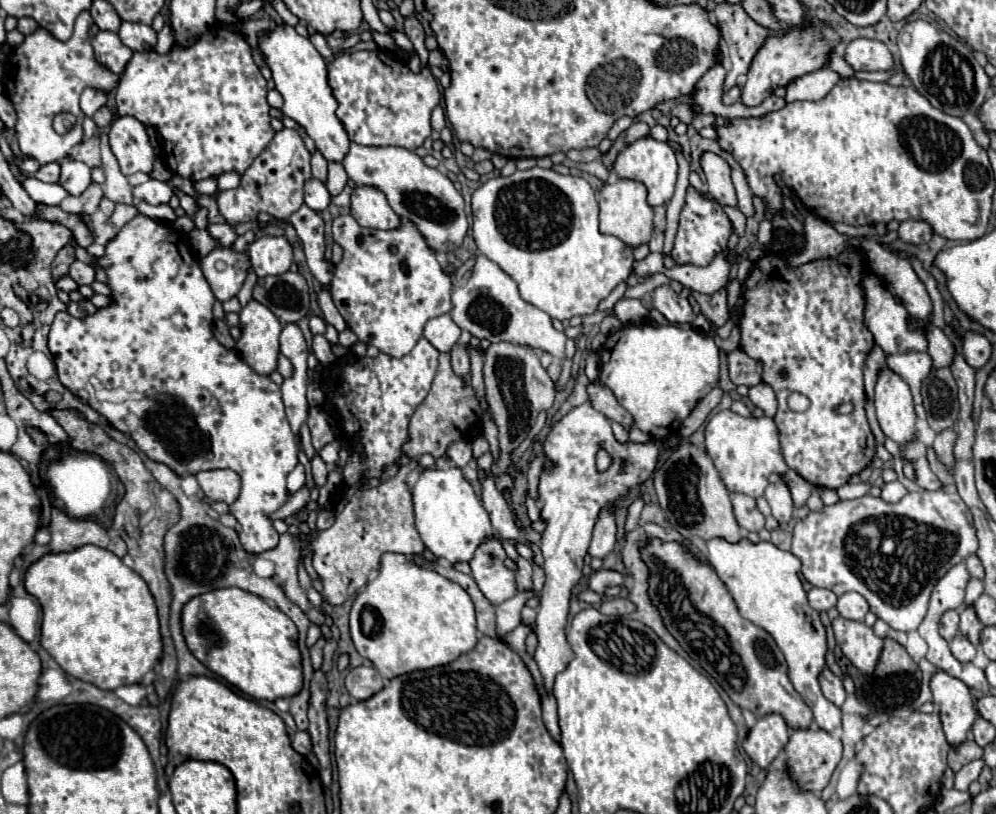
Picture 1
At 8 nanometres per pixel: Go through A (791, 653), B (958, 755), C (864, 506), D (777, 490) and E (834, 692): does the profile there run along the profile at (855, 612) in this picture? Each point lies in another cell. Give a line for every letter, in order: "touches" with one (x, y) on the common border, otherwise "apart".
A: apart
B: apart
C: touches (860, 595)
D: apart
E: apart

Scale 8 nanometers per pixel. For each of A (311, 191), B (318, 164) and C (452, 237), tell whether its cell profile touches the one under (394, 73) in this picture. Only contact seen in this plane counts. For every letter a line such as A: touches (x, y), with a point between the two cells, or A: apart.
A: apart
B: apart
C: touches (383, 146)

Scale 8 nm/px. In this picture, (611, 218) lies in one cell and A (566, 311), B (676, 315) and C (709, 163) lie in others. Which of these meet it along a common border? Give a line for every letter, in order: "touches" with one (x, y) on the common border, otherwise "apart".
A: touches (607, 233)
B: apart
C: apart

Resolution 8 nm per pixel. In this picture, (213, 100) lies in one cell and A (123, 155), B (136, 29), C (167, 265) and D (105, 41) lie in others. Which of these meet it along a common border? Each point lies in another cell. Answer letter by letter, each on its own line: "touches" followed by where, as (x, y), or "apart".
A: touches (133, 117)
B: touches (143, 49)
C: apart
D: touches (127, 63)

